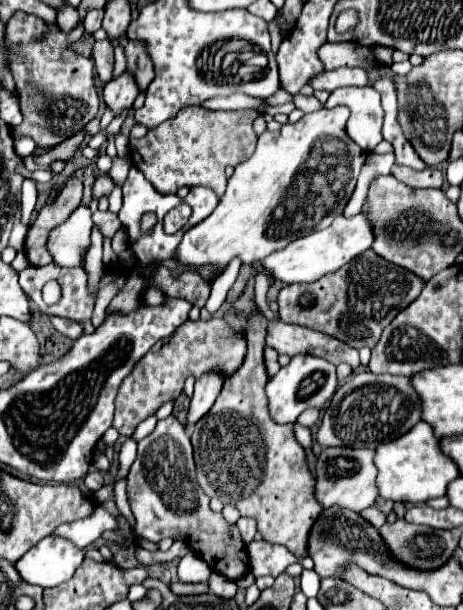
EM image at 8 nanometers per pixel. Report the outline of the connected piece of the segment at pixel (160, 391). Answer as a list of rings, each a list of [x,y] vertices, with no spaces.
[[[224,319],[210,321],[184,321],[168,339],[158,341],[134,367],[134,371],[122,381],[116,395],[116,415],[112,427],[118,429],[120,435],[130,437],[138,423],[142,423],[150,413],[154,413],[164,401],[174,399],[182,393],[184,379],[194,375],[196,379],[212,369],[220,367],[226,375],[232,375],[246,355],[246,341],[236,333],[228,331]]]

